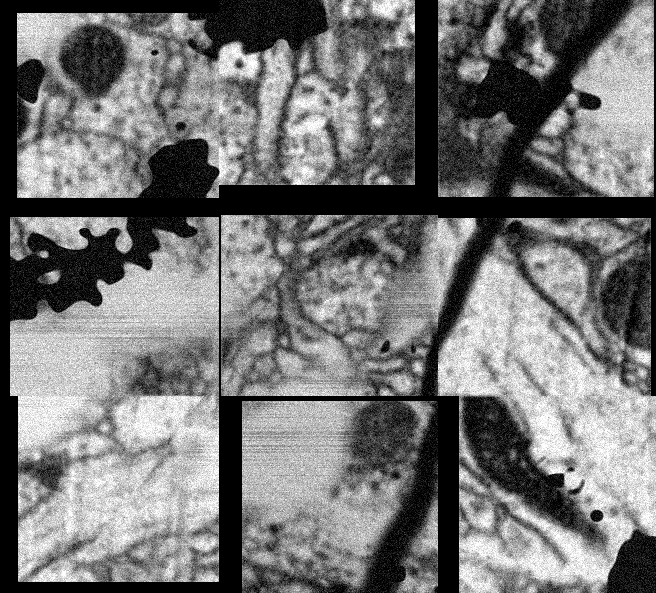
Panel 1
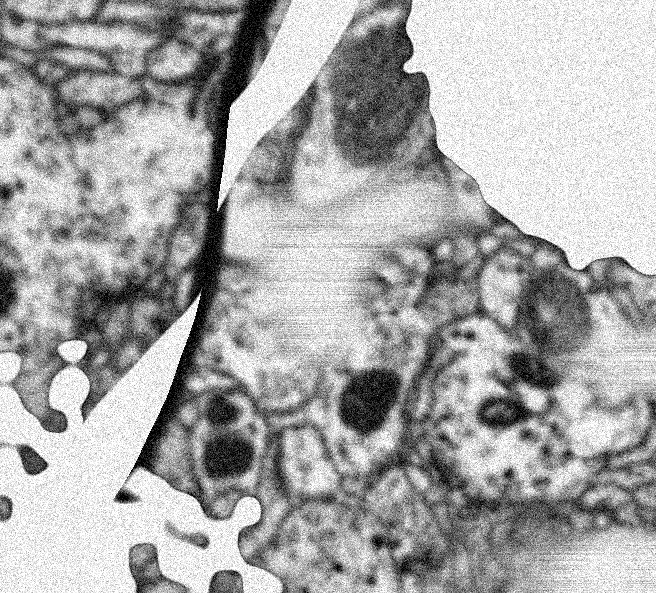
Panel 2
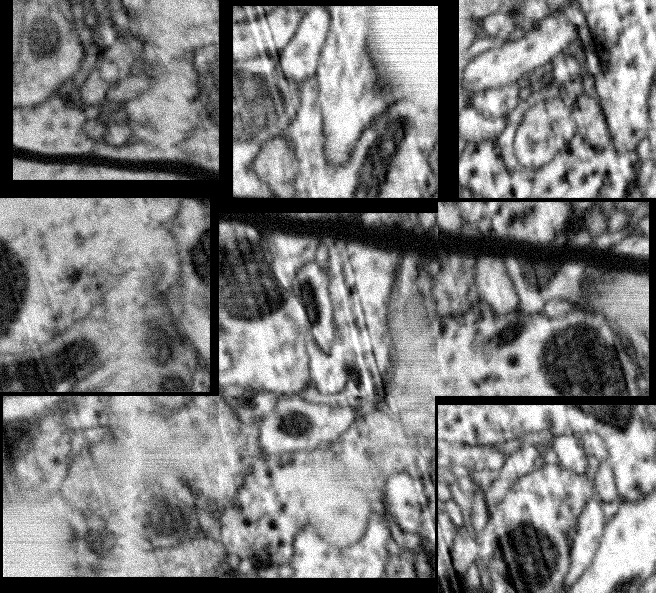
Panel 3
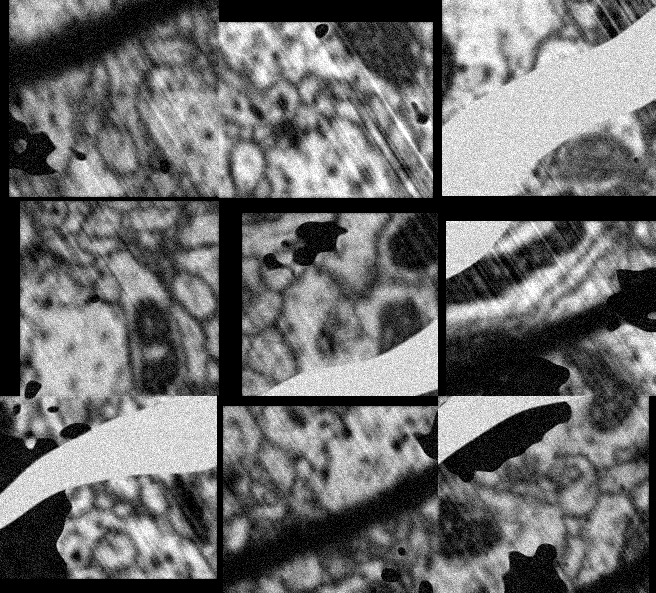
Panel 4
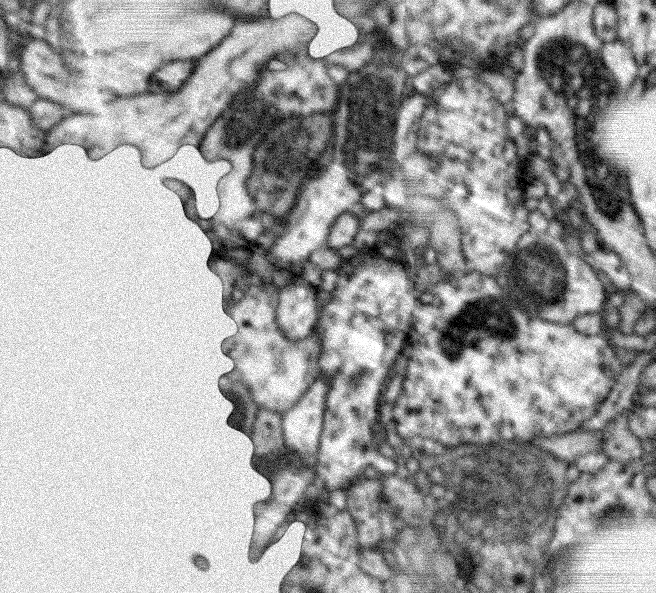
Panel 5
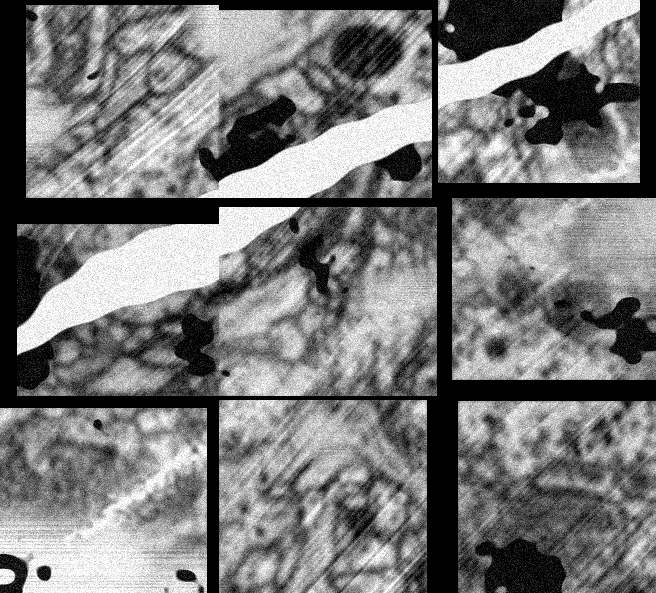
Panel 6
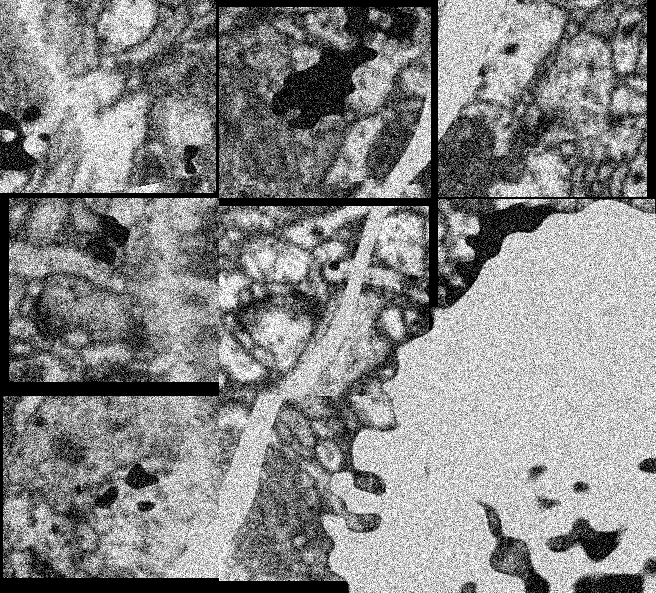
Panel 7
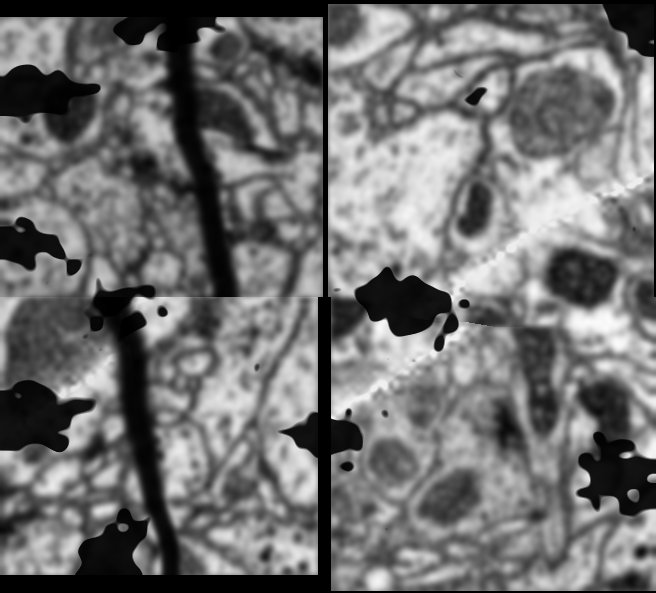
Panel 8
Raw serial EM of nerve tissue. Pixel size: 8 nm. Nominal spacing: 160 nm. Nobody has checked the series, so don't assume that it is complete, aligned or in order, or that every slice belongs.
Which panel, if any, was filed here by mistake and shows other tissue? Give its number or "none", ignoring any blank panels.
1

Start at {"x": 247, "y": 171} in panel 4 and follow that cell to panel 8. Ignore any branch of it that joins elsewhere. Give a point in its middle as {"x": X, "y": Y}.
{"x": 163, "y": 268}

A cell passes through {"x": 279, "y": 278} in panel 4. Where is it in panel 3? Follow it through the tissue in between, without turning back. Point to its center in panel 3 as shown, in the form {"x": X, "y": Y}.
{"x": 299, "y": 61}

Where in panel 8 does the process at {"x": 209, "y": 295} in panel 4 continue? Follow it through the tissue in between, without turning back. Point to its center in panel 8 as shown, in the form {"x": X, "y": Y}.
{"x": 492, "y": 91}

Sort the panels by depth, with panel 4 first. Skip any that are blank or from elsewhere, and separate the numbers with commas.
4, 3, 8, 2, 5, 6, 7

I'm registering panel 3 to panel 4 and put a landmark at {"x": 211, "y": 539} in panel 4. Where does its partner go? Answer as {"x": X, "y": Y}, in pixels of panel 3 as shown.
{"x": 628, "y": 88}

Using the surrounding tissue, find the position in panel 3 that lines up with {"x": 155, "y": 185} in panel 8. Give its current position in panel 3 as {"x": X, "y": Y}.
{"x": 422, "y": 426}

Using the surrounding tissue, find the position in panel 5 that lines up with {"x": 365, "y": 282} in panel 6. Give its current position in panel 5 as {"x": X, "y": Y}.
{"x": 376, "y": 246}

